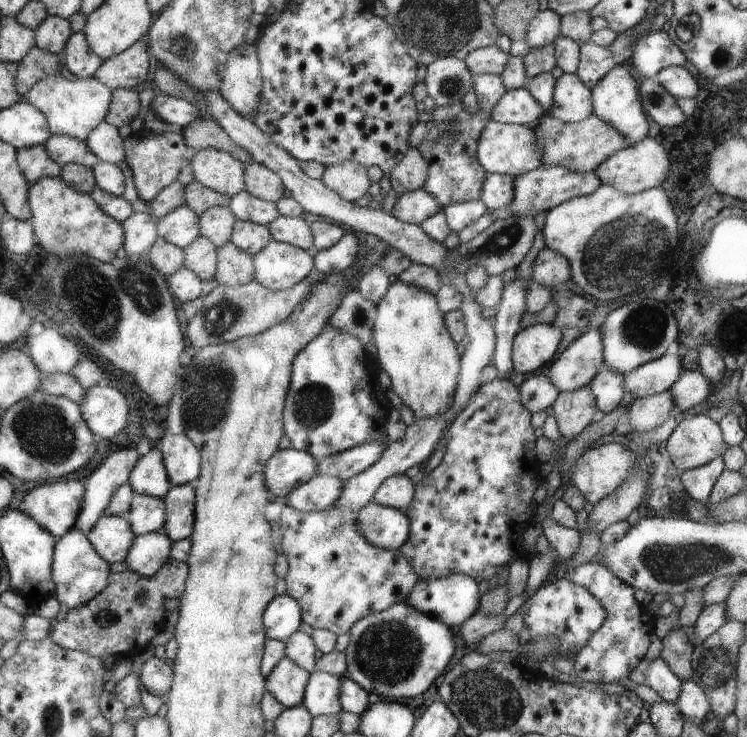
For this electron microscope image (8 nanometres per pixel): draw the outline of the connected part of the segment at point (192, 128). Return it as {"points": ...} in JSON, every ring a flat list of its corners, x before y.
{"points":[[198,117,191,124,183,126,181,130,188,146,192,146,197,151,200,149,216,149,226,151,239,159,243,164,253,162,251,155,238,146,231,138,231,135,215,119]]}

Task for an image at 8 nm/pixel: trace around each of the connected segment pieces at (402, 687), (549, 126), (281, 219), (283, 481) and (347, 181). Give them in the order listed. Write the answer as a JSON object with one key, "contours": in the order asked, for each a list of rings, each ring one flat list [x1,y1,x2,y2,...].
{"contours":[[[399,602,379,613,361,618,350,630,347,648,348,676,366,693,398,698,414,698,430,688,430,684,446,668,454,652,452,636,442,620]],[[545,112,533,128,538,136,538,144,542,147,544,158,540,166,564,167,577,173,589,173,598,168,620,149,626,148,630,143,610,123,592,113,583,121,577,123,565,123]],[[280,215,270,224,271,238,275,241,291,244,302,250,314,249,313,232,310,223,301,217]],[[296,449,279,450,266,464,266,486,274,496,286,496,319,474,319,462]],[[344,161,328,165,321,181,338,196,351,203,369,192,370,180,366,176,366,167,354,161]]]}

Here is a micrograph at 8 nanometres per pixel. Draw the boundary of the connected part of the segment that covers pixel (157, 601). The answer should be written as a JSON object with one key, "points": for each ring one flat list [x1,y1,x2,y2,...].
{"points":[[170,558,158,573,151,577,144,577,128,569,124,572,110,574,109,585,104,592,82,606,66,610,66,618,60,620,50,631,51,639,66,650,84,651,99,659,111,656,126,656,132,658,146,646,148,640,156,638,161,630,168,626,168,606,180,598,186,588,189,576,189,566,185,562,178,562]]}

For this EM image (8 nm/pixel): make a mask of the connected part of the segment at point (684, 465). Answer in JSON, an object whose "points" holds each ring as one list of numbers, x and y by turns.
{"points":[[706,415,685,418,665,445,674,466,681,472,720,458,727,450,720,425]]}

